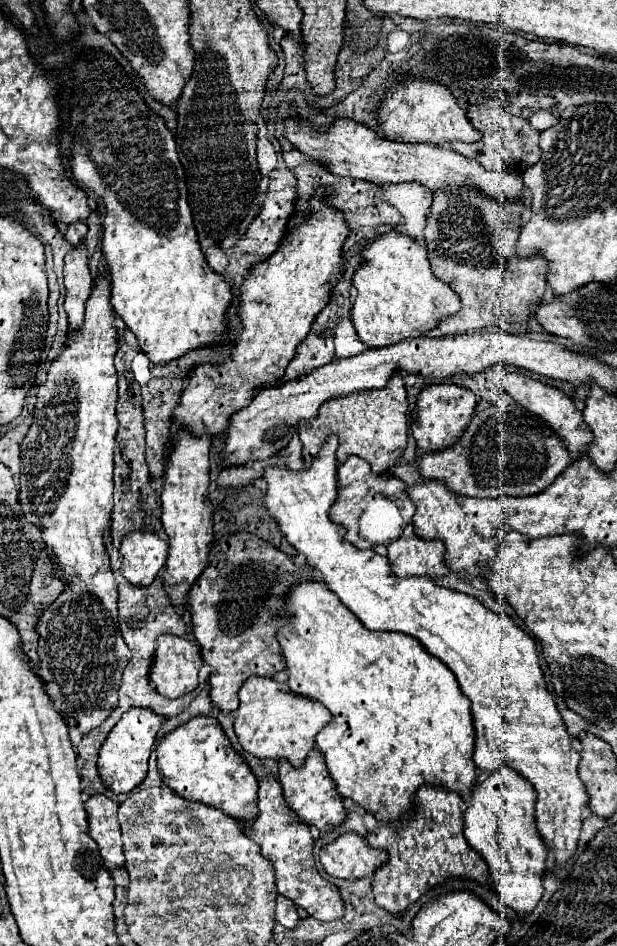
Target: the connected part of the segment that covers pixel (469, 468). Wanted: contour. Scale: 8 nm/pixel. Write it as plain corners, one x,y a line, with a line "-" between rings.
488,406
474,414
464,436
442,452
430,452
416,458
422,478
444,482
448,490
472,498
534,496
546,490
558,474
570,464
570,452
564,442
542,420
520,406

